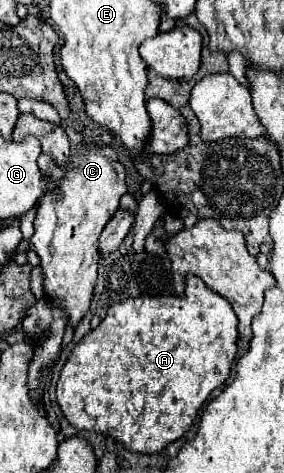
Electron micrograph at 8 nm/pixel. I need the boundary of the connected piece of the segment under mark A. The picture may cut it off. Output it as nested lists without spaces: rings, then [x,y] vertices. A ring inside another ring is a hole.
[[[189,276],[185,280],[185,294],[183,296],[139,296],[139,298],[129,298],[125,302],[117,302],[107,310],[107,316],[101,320],[101,324],[95,330],[91,330],[87,336],[83,336],[79,344],[75,344],[71,356],[67,358],[67,362],[61,370],[59,382],[57,382],[57,402],[59,402],[65,418],[77,430],[93,430],[103,436],[113,436],[117,442],[121,442],[131,452],[143,452],[143,454],[161,452],[165,446],[169,446],[171,442],[181,438],[191,428],[193,420],[197,418],[199,410],[207,402],[209,394],[215,388],[219,388],[221,384],[225,384],[225,380],[229,378],[231,364],[237,356],[237,336],[239,336],[237,316],[235,316],[231,304],[227,304],[227,300],[223,300],[223,296],[219,296],[217,292],[207,288],[203,284],[203,280],[199,280],[197,276]]]

